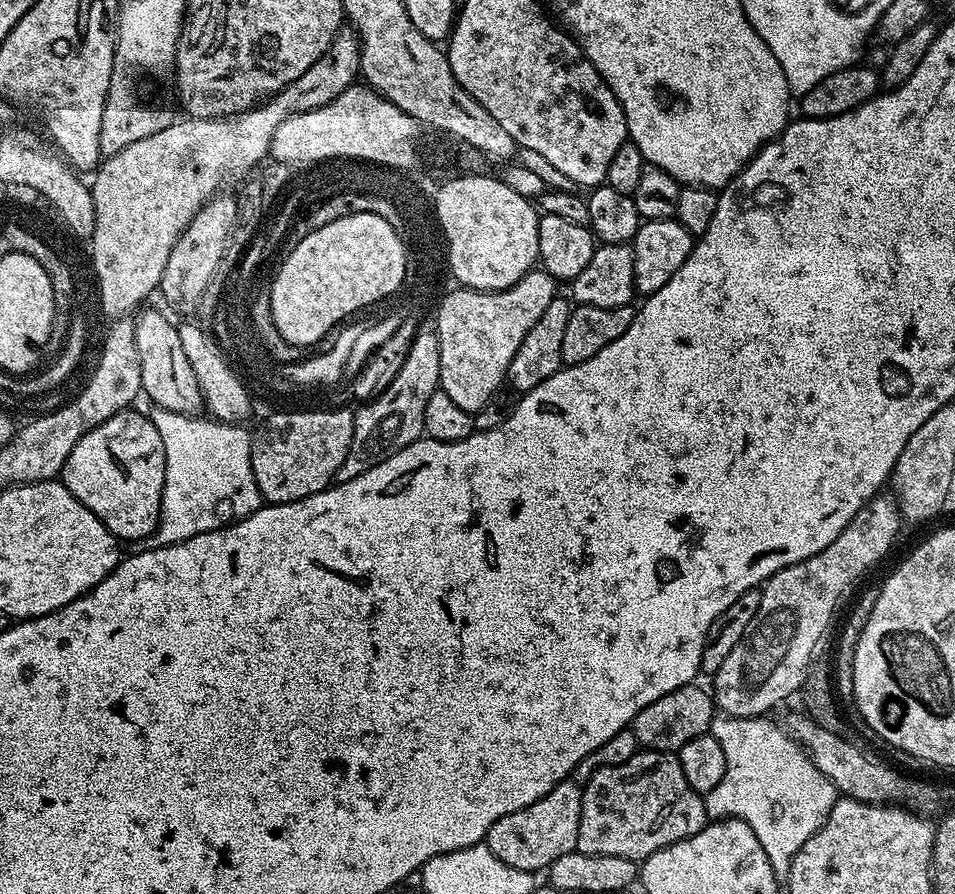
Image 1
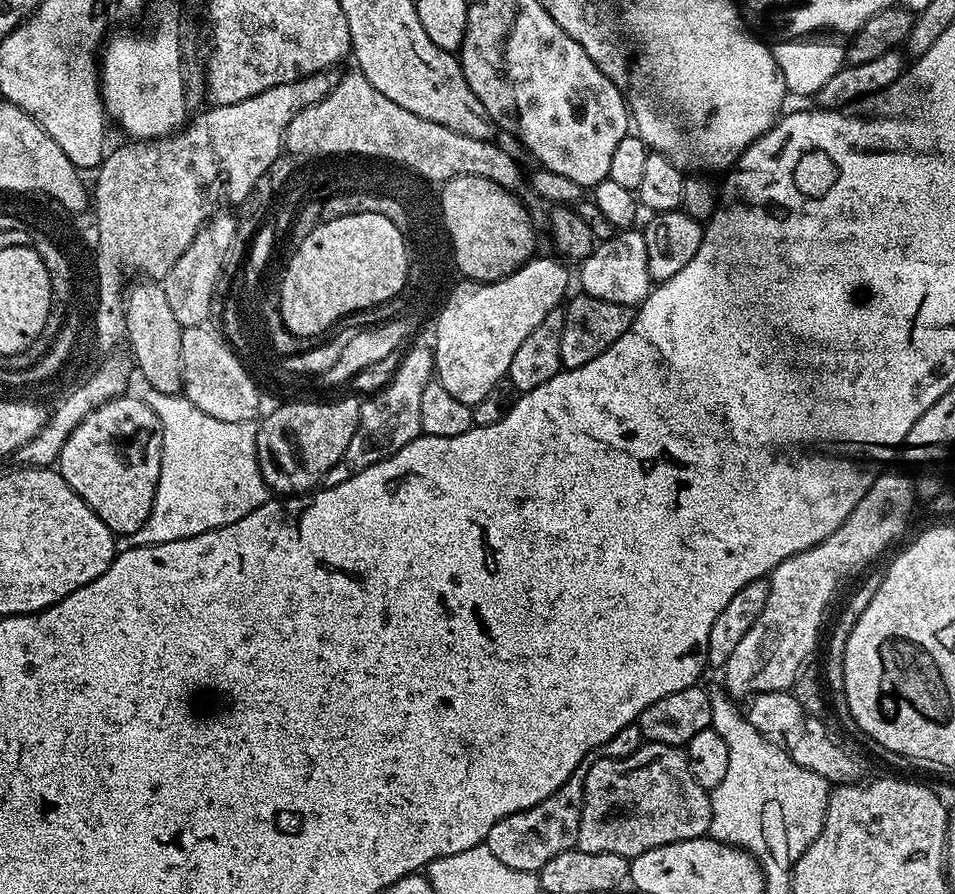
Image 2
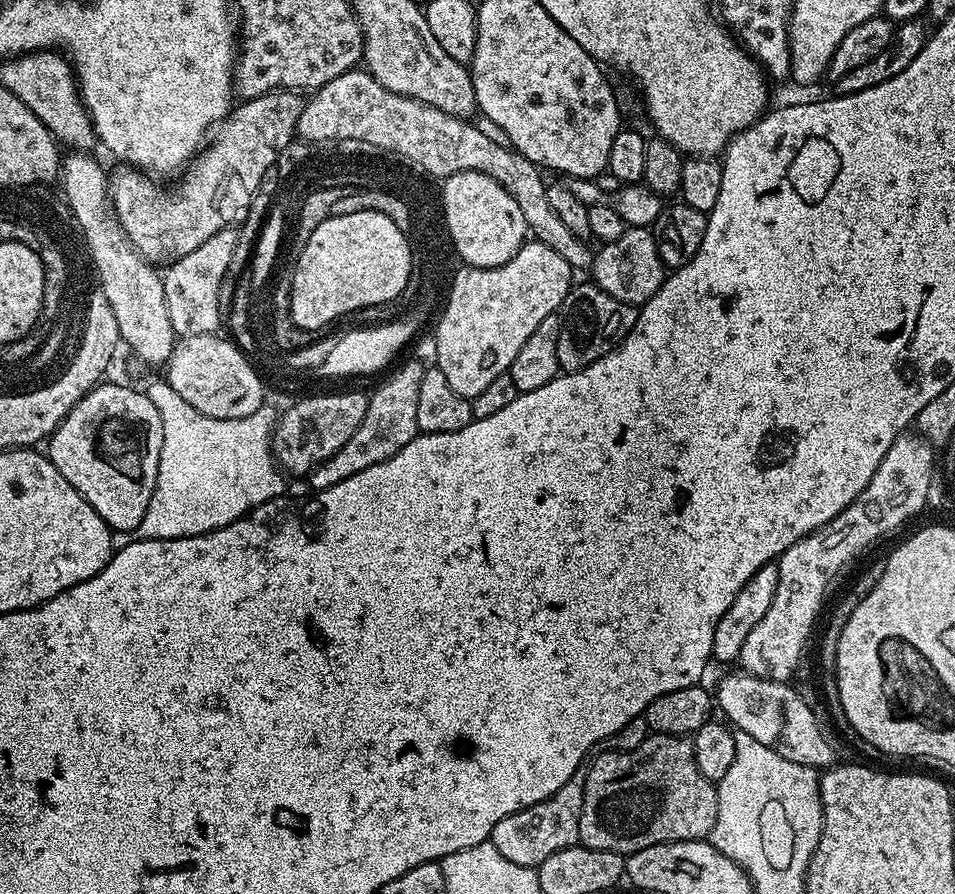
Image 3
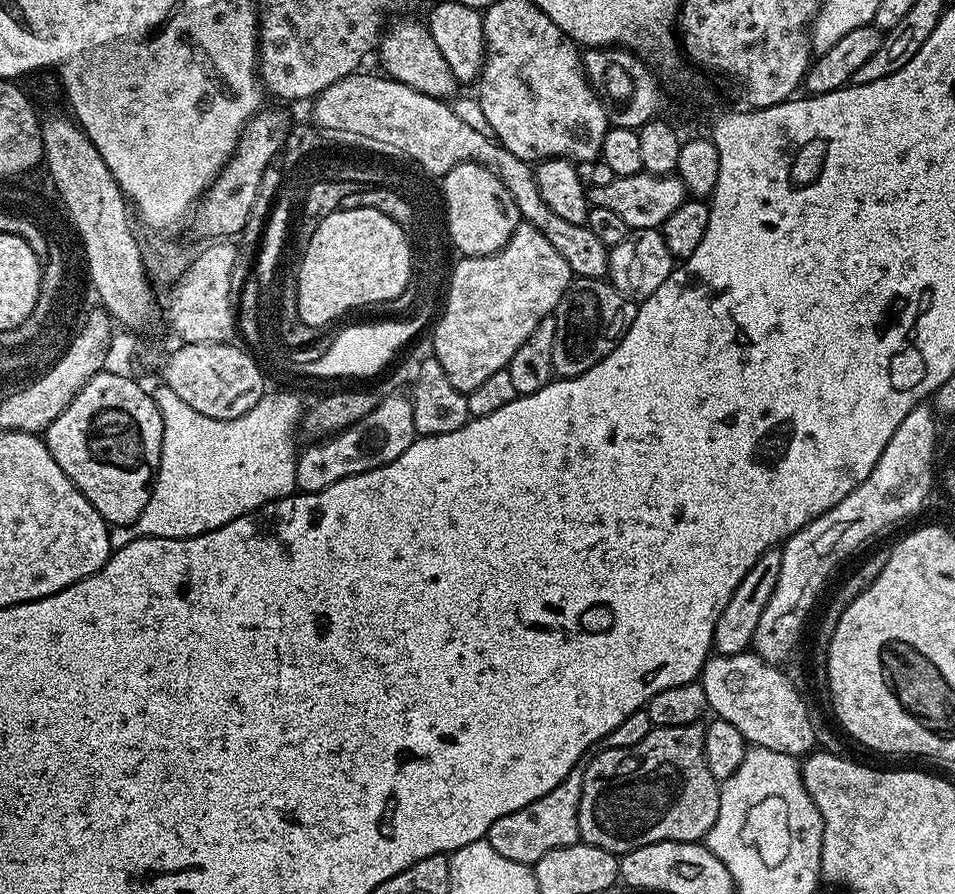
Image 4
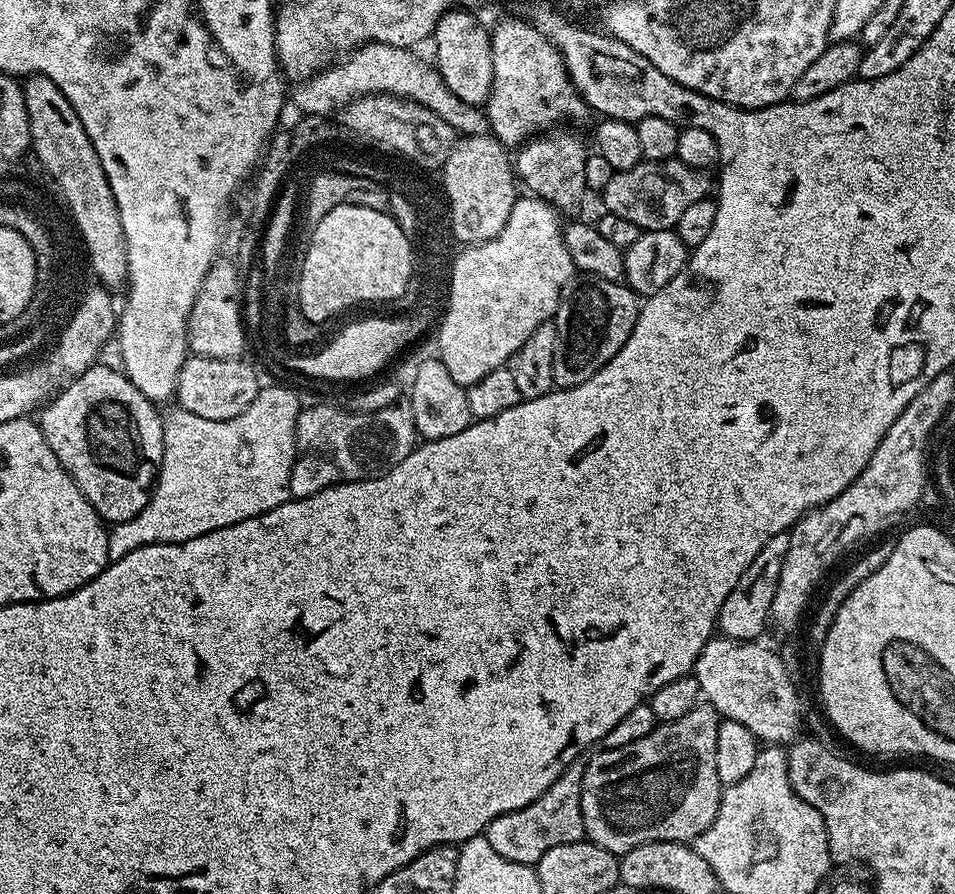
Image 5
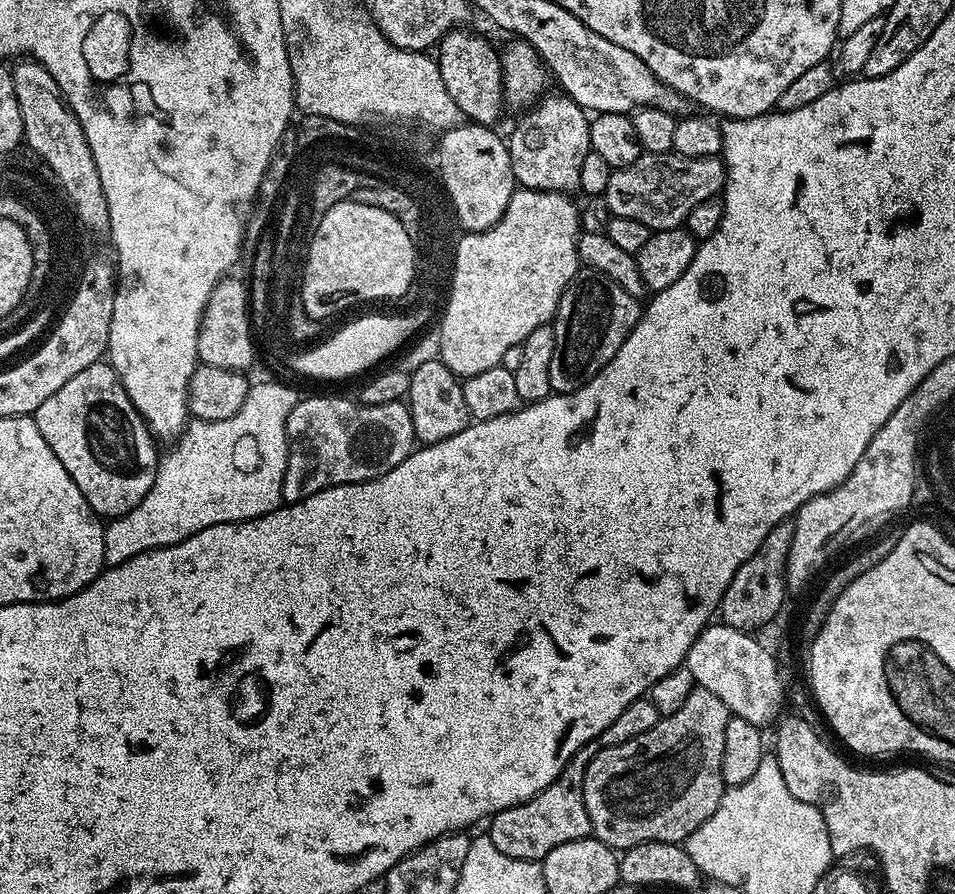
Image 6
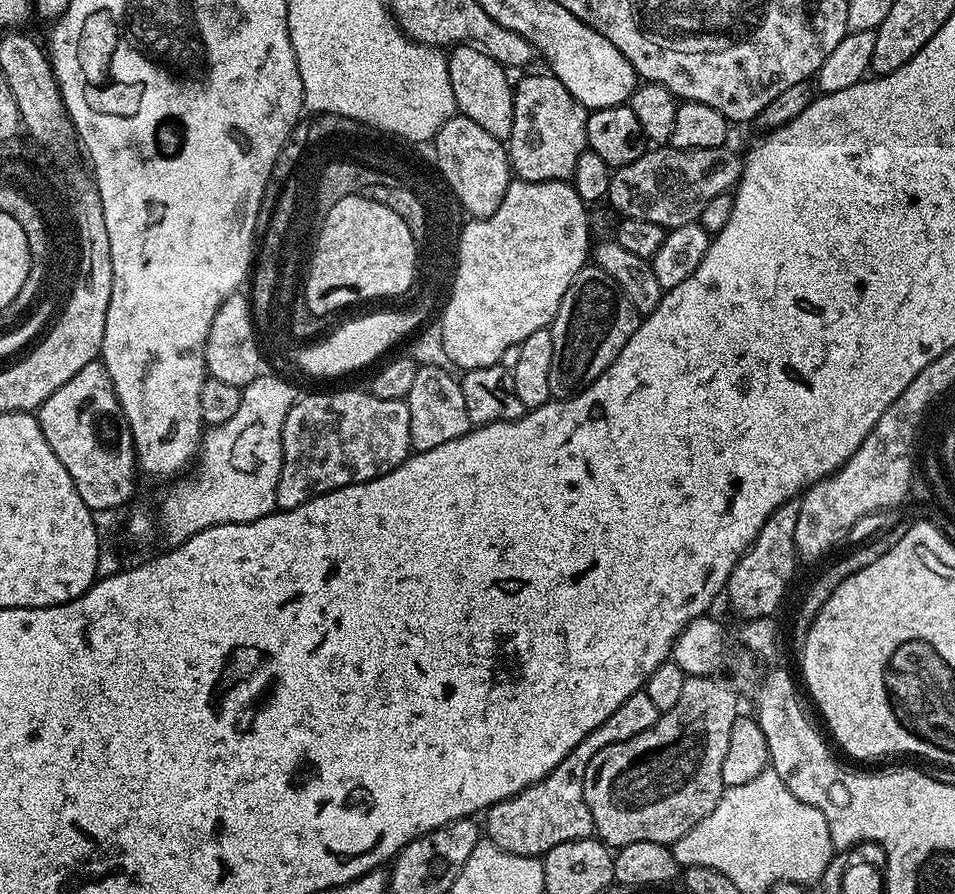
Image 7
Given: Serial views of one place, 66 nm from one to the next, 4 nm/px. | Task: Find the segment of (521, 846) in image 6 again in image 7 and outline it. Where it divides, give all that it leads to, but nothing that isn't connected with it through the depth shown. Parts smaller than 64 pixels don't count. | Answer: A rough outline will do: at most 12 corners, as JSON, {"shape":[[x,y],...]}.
{"shape":[[630,694],[546,778],[487,809],[487,839],[543,858],[593,835],[584,797],[598,750],[660,717]]}

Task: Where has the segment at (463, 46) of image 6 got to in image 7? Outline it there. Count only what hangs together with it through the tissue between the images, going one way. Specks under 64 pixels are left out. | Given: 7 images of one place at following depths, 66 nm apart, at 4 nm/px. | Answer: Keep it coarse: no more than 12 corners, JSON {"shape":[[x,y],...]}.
{"shape":[[475,44],[447,53],[459,115],[507,141],[514,84]]}

